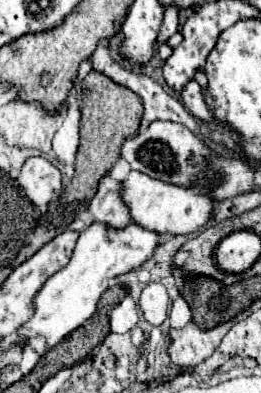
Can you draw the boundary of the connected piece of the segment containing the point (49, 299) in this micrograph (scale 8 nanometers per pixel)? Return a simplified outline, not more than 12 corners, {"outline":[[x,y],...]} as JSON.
{"outline":[[93,222],[17,330],[49,348],[83,326],[111,278],[155,254],[161,234]]}

